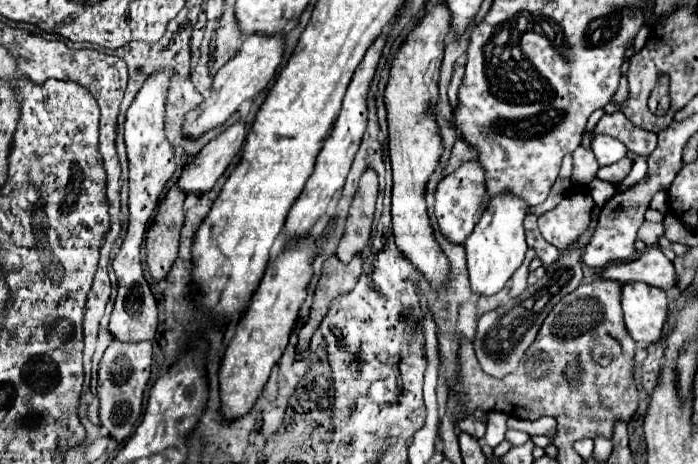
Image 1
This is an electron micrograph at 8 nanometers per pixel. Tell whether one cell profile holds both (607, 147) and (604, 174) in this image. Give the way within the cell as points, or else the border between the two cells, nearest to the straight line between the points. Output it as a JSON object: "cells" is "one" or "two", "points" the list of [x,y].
{"cells":"two","points":[[600,167],[609,167],[611,164],[617,163],[621,158],[626,157]]}

